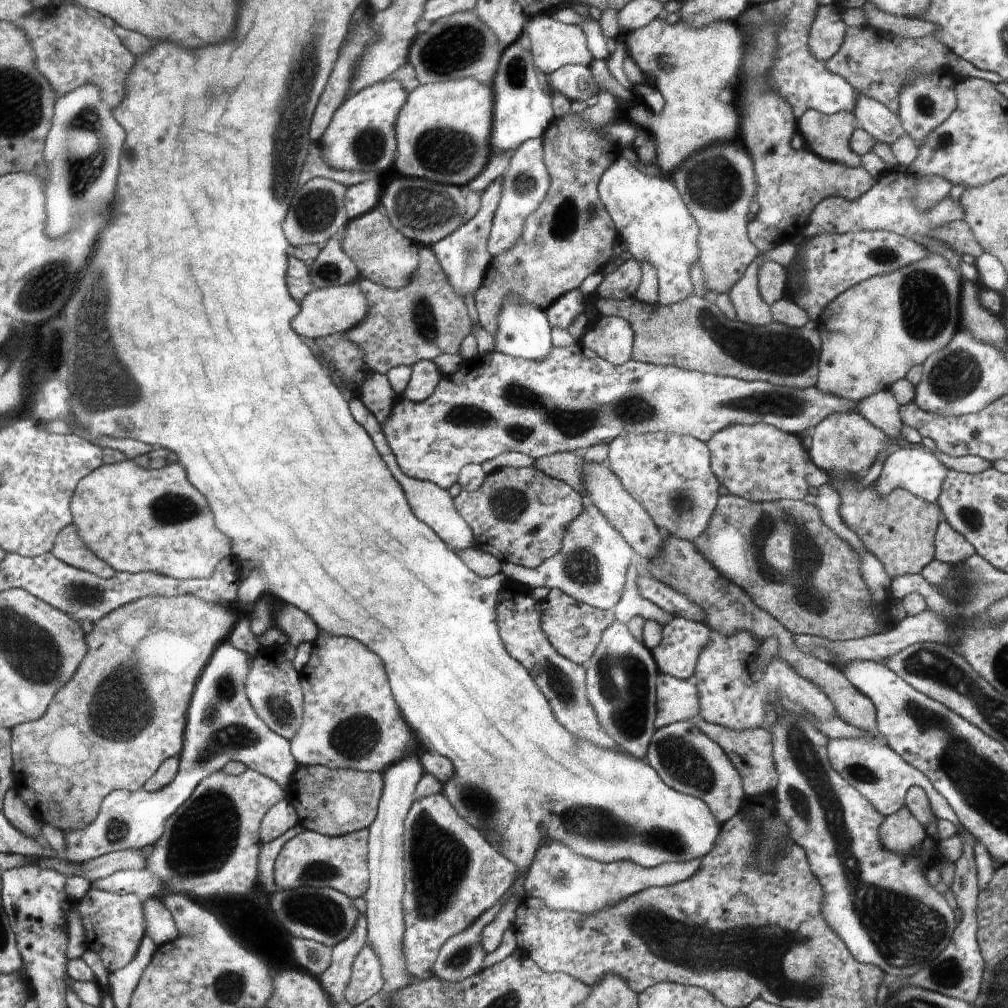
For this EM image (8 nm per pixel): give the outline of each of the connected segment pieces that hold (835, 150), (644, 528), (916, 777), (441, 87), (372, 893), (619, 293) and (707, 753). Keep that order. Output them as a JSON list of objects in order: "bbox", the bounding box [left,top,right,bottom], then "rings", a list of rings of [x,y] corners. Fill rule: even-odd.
[{"bbox":[799,109,862,168],"rings":[[[808,109],[799,118],[799,125],[806,150],[848,168],[862,166],[860,155],[851,148],[851,139],[858,127],[855,113],[840,111],[825,115]]]},{"bbox":[584,462,664,559],"rings":[[[585,462],[584,488],[587,490],[588,499],[603,512],[604,516],[608,517],[608,520],[612,521],[612,524],[615,524],[616,528],[619,528],[628,544],[636,549],[638,556],[652,559],[659,554],[664,540],[659,526],[643,505],[623,487],[622,481],[610,468],[594,463],[588,465]]]},{"bbox":[828,732,963,834],"rings":[[[875,732],[872,737],[855,739],[830,739],[828,748],[832,768],[836,769],[853,787],[856,787],[885,817],[894,815],[906,806],[907,791],[919,786],[926,791],[931,807],[937,819],[948,819],[957,828],[957,834],[963,833],[961,822],[946,799],[935,789],[928,777],[914,768],[891,749]]]},{"bbox":[395,77,495,187],"rings":[[[472,77],[420,85],[399,112],[395,132],[399,140],[396,170],[401,176],[428,178],[435,183],[466,187],[476,178],[492,152],[495,94]]]},{"bbox":[364,753,423,997],"rings":[[[410,753],[394,764],[390,770],[383,772],[382,776],[386,778],[386,790],[383,791],[382,798],[379,800],[378,814],[368,829],[370,832],[370,839],[368,839],[370,886],[364,895],[367,904],[365,913],[367,936],[370,948],[379,957],[384,979],[383,990],[380,994],[385,997],[392,997],[413,981],[405,967],[406,961],[402,946],[405,931],[402,904],[405,891],[403,832],[405,831],[406,815],[418,798],[416,790],[420,778],[423,778],[422,767],[416,753]]]},{"bbox":[594,259,642,299],"rings":[[[636,259],[624,261],[624,264],[603,278],[594,297],[604,299],[627,299],[635,296],[641,281],[642,271]]]},{"bbox":[646,721,745,824],"rings":[[[680,721],[656,730],[647,751],[646,761],[673,789],[698,797],[708,804],[720,824],[724,824],[742,810],[745,802],[742,792],[743,777],[740,772],[736,772],[737,768],[734,768],[722,746],[704,732],[700,732],[694,721]]]}]

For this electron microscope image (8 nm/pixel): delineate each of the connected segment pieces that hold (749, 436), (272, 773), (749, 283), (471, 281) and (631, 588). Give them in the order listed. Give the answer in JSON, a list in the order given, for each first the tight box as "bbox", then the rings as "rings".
[{"bbox":[706,423,813,503],"rings":[[[766,423],[730,425],[718,431],[706,444],[710,446],[712,472],[730,494],[756,503],[800,500],[808,494],[806,476],[812,472],[813,462],[792,433]]]},{"bbox":[66,638,298,864],"rings":[[[231,638],[218,647],[211,663],[207,665],[207,670],[204,671],[203,678],[199,680],[196,687],[195,698],[189,712],[185,747],[180,755],[180,772],[176,778],[166,788],[155,793],[147,791],[145,788],[139,791],[118,789],[116,792],[112,792],[112,796],[108,796],[108,804],[104,804],[99,818],[86,831],[66,833],[67,845],[69,846],[68,852],[66,852],[68,858],[74,859],[76,863],[84,864],[116,851],[140,850],[146,848],[146,846],[155,846],[167,831],[168,820],[191,799],[200,784],[211,774],[223,771],[231,760],[243,762],[247,768],[254,769],[261,775],[271,777],[285,792],[288,791],[295,772],[298,770],[298,762],[291,752],[290,741],[274,732],[260,718],[256,708],[253,707],[248,698],[247,679],[255,662],[256,656],[240,650],[240,647],[237,647],[231,641]]]},{"bbox":[727,257,773,325],"rings":[[[756,257],[748,266],[746,274],[737,280],[727,295],[735,305],[736,320],[753,325],[767,325],[773,321],[769,304],[764,302],[759,291],[759,265],[761,258]]]},{"bbox":[431,176,503,298],"rings":[[[500,176],[491,182],[481,194],[481,205],[478,212],[471,219],[468,219],[458,231],[452,235],[446,235],[431,248],[442,265],[447,279],[451,282],[452,288],[463,298],[468,294],[473,295],[480,288],[482,279],[490,268],[493,256],[488,252],[487,242],[495,210],[501,199],[502,189],[503,182],[502,176]]]},{"bbox":[612,566,673,625],"rings":[[[635,566],[628,568],[622,598],[612,611],[615,613],[615,618],[623,623],[640,617],[645,621],[656,621],[660,625],[665,625],[673,617],[640,594]]]}]

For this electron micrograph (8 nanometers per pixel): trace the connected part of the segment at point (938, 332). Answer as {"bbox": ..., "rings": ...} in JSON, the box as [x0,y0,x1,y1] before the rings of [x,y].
{"bbox":[816,252,960,402],"rings":[[[929,252],[926,259],[920,263],[914,263],[906,267],[902,267],[898,271],[894,271],[885,275],[874,275],[870,279],[863,280],[853,287],[847,288],[842,294],[836,296],[827,304],[822,313],[819,314],[818,329],[822,334],[822,351],[819,354],[819,378],[816,384],[819,389],[827,393],[834,393],[839,397],[859,402],[866,399],[877,392],[888,391],[892,383],[897,380],[904,379],[907,370],[916,364],[923,364],[928,356],[939,351],[942,347],[946,347],[951,342],[958,330],[958,298],[960,296],[960,278],[956,271],[951,268],[945,257],[939,254]]]}

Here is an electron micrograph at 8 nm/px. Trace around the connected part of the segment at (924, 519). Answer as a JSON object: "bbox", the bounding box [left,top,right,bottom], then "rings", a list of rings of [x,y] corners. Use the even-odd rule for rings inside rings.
{"bbox":[828,471,942,580],"rings":[[[832,471],[828,474],[837,480],[837,484],[832,488],[836,489],[841,496],[841,516],[848,526],[859,535],[860,540],[863,540],[871,554],[883,562],[891,580],[906,573],[919,573],[933,561],[935,558],[935,532],[941,523],[940,513],[942,511],[937,503],[929,503],[904,489],[892,491],[890,495],[882,499],[876,492],[875,482],[867,489],[860,491],[855,486],[855,476],[843,471]]]}

